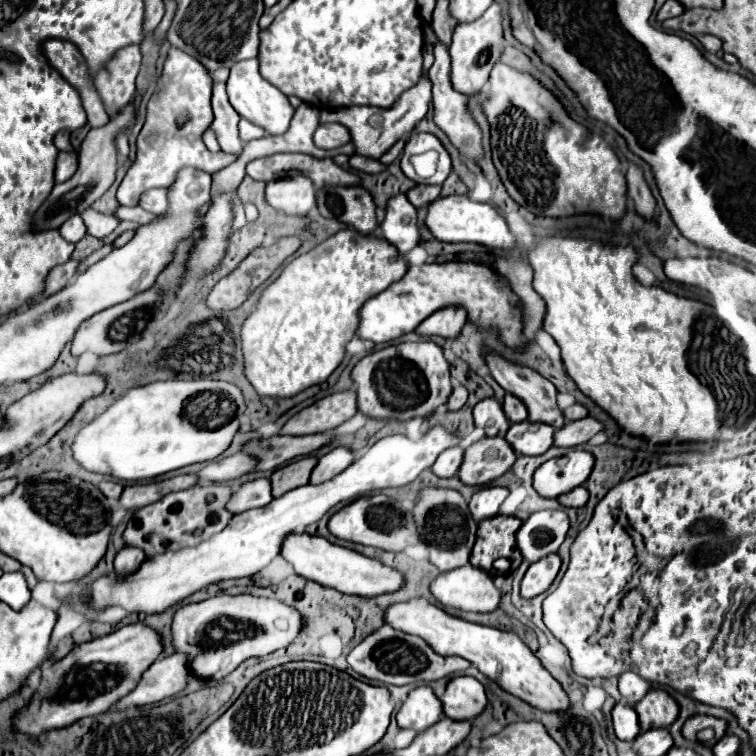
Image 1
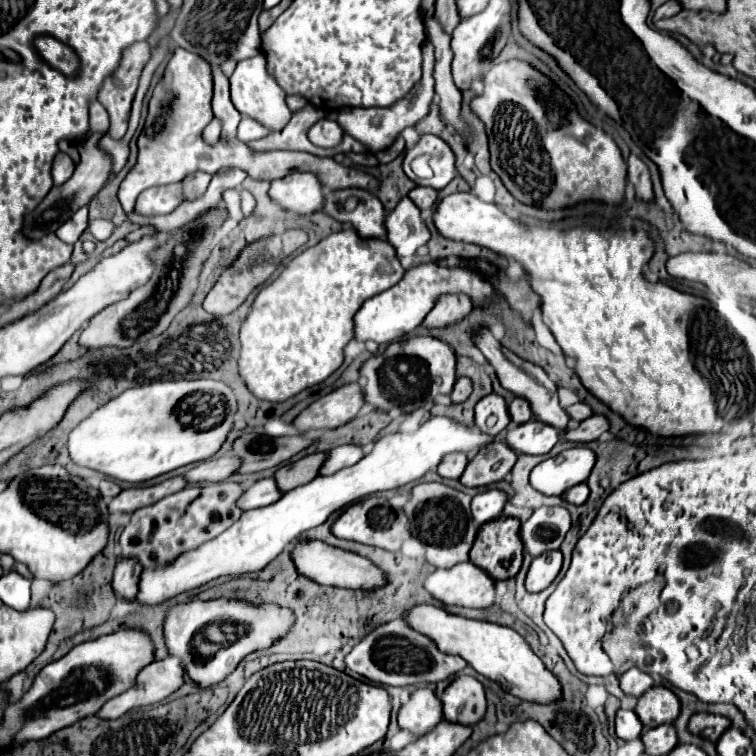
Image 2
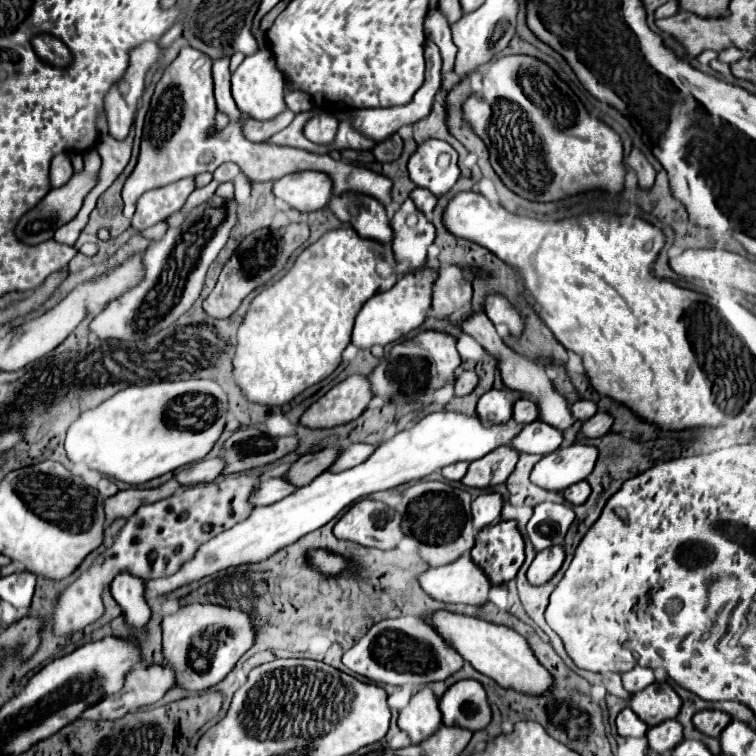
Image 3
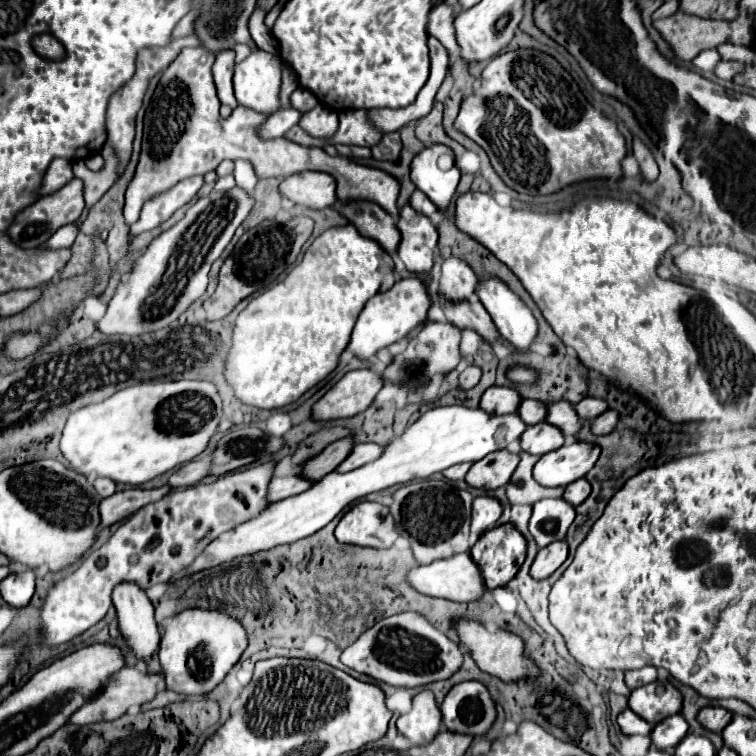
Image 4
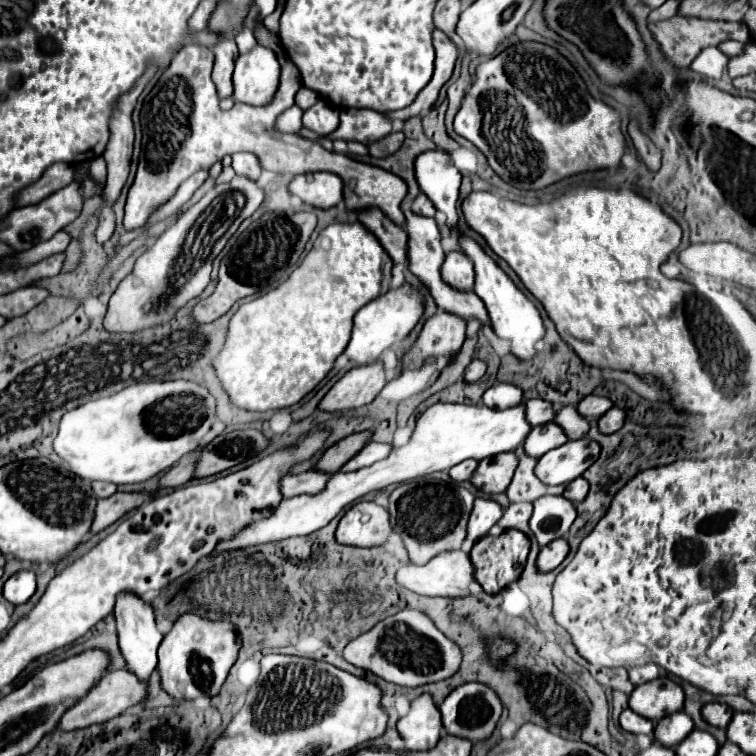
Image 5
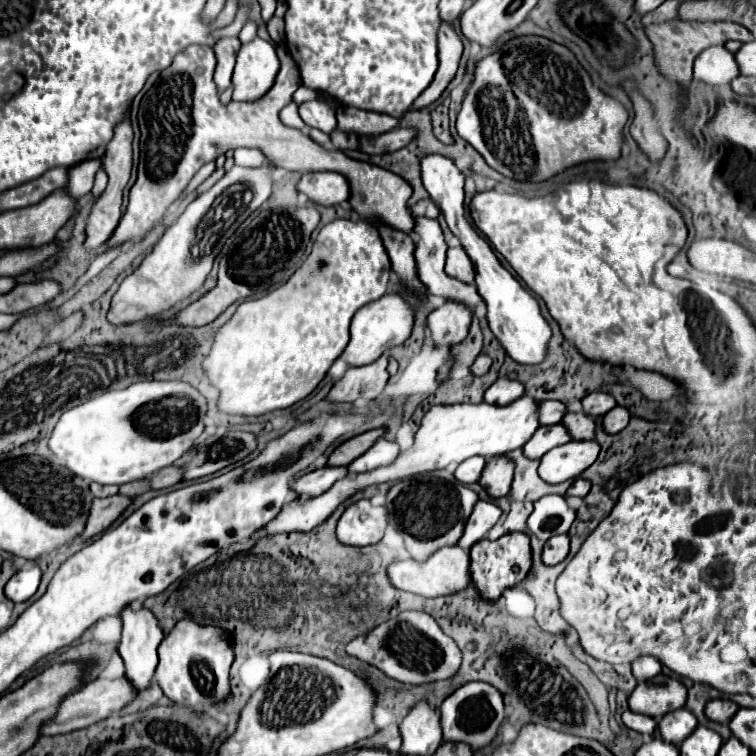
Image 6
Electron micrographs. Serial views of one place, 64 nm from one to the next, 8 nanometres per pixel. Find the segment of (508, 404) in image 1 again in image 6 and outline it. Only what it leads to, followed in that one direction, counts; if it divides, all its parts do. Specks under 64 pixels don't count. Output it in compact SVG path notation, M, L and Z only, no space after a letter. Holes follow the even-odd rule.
M540 402L540 424L550 426L550 424L560 424L562 416L566 412L566 406L562 402Z

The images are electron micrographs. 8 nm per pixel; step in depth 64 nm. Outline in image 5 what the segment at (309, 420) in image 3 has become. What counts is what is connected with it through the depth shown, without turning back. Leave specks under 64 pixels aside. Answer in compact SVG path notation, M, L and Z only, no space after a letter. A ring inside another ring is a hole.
M382 364L358 366L348 370L320 400L318 408L322 412L346 412L370 404L378 392L384 388L386 378Z

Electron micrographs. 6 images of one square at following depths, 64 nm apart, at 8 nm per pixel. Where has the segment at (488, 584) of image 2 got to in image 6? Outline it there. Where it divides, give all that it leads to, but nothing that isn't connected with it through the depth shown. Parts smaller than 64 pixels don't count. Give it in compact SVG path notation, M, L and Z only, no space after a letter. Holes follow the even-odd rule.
M444 546L438 552L434 552L426 562L416 562L408 558L408 560L392 564L388 568L388 578L398 590L406 590L426 598L448 596L448 594L464 590L470 584L470 556L458 546Z

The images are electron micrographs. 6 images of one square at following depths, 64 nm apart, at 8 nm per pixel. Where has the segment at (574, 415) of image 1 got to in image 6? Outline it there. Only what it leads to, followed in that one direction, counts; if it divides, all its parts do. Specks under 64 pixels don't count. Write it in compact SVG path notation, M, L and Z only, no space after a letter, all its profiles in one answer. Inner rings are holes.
M592 392L582 400L582 408L588 416L604 416L606 412L610 412L616 406L616 400L610 394L604 392Z

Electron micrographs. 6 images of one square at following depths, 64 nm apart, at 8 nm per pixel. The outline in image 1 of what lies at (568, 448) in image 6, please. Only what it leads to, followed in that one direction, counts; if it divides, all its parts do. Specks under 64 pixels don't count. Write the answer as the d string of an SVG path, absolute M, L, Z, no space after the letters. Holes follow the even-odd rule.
M570 450L566 456L544 462L534 474L534 490L544 498L558 498L582 486L594 466L594 456L584 450Z

